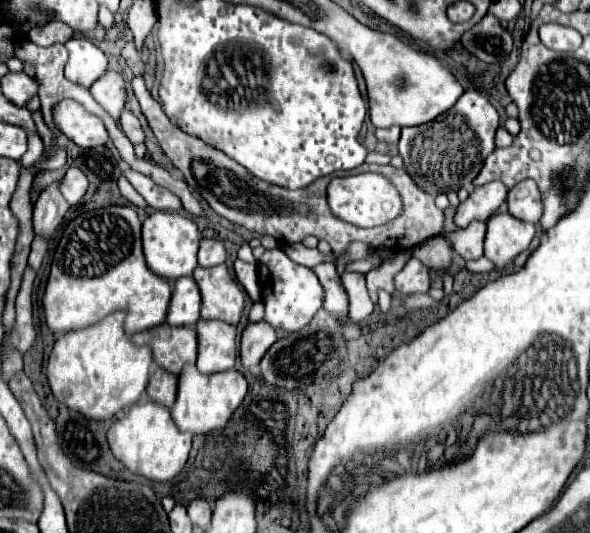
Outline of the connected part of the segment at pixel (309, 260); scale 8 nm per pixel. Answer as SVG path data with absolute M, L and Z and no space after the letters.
M304 244L284 246L284 252L286 252L294 262L298 262L298 264L302 264L302 266L308 266L308 268L312 268L312 266L316 266L316 264L320 264L320 262L334 262L334 254L324 256L324 254L320 254L318 250L306 248Z

